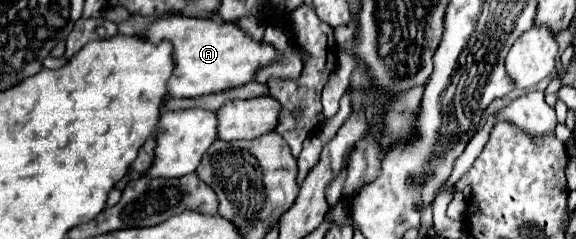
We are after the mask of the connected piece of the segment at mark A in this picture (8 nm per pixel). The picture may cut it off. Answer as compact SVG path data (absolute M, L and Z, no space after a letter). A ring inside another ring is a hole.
M167 16L157 18L145 32L141 32L143 40L151 40L159 44L161 40L169 40L173 44L173 60L175 72L169 80L167 94L173 98L193 98L203 94L221 92L233 86L247 84L253 80L253 72L257 66L265 66L273 62L279 54L269 44L261 44L251 40L241 28L233 22L225 22L221 18L185 18L185 16Z

